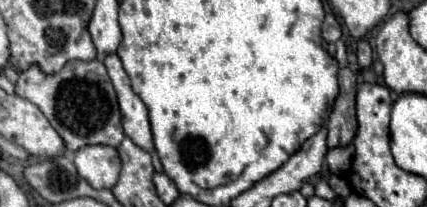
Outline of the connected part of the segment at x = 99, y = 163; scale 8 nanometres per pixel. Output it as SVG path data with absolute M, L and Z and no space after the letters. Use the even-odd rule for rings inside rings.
M83 146L73 154L73 162L79 176L95 190L111 190L121 172L121 158L111 146Z

